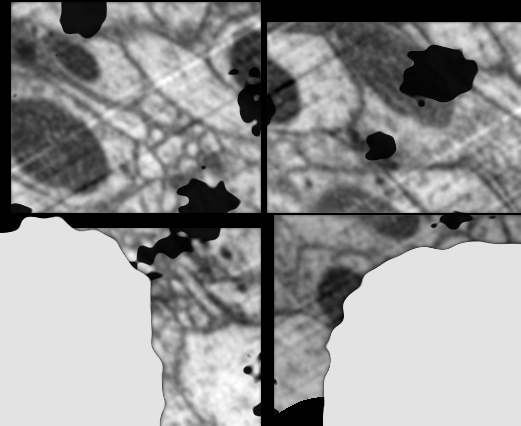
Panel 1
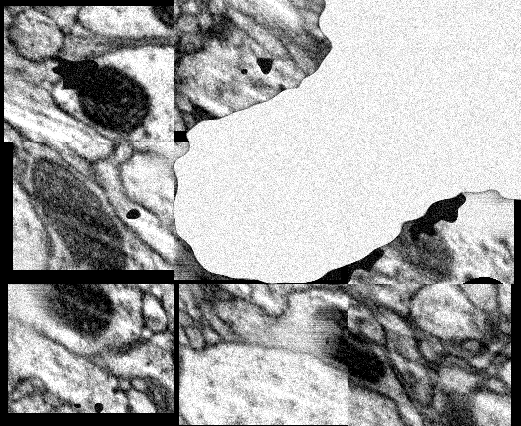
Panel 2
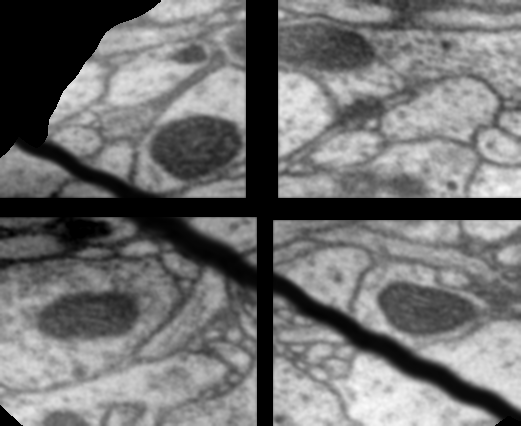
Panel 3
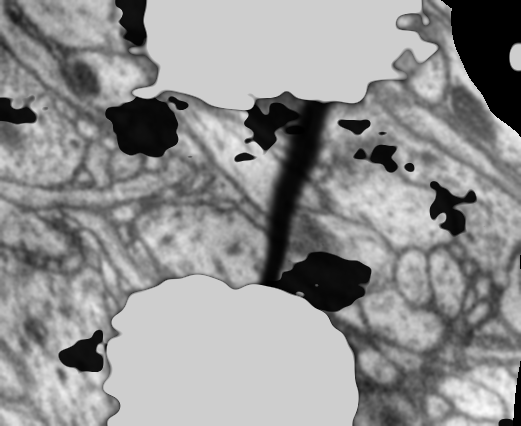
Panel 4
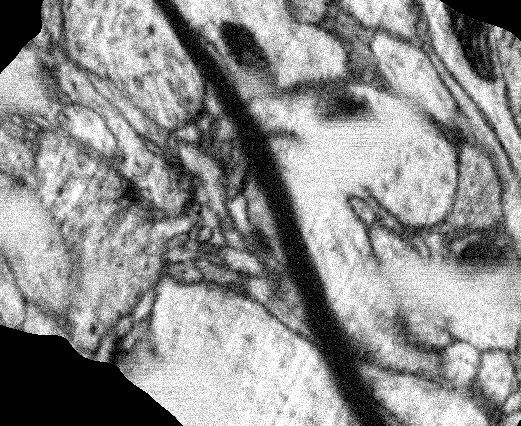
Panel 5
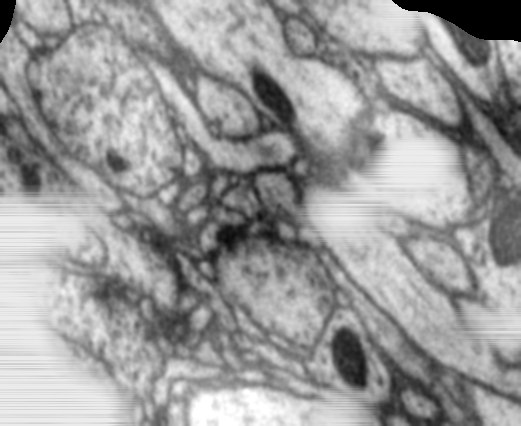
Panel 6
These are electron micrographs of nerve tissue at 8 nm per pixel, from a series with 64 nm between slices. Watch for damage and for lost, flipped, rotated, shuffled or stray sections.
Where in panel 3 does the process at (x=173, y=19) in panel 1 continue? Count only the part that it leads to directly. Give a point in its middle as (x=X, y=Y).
(x=76, y=140)

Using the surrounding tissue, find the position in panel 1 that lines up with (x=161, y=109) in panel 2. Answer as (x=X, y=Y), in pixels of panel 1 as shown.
(x=317, y=99)

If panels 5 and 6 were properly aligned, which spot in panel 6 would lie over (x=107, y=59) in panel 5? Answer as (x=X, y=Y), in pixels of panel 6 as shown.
(x=87, y=139)

